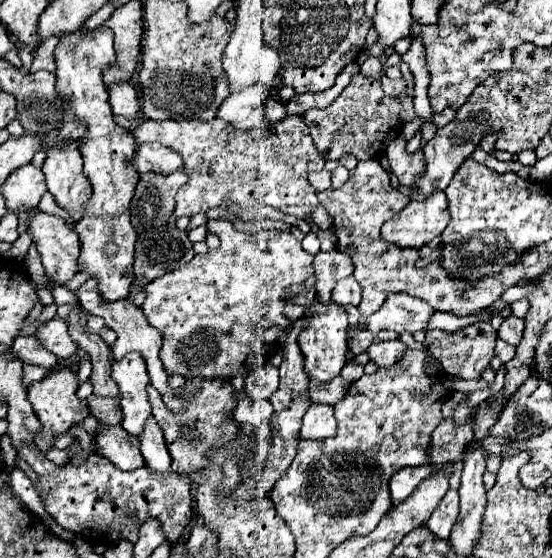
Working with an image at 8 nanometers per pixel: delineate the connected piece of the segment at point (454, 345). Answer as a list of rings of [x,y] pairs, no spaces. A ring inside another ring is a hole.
[[[479,321],[453,332],[439,329],[428,331],[424,343],[429,353],[441,363],[445,373],[459,375],[463,379],[477,379],[493,359],[495,341],[497,341],[497,331],[491,327],[491,323]]]

